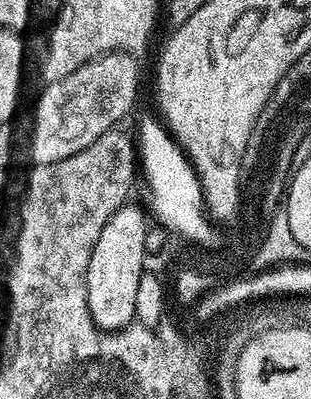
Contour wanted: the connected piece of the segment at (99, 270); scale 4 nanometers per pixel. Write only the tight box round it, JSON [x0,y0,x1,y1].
[86,205,148,331]

